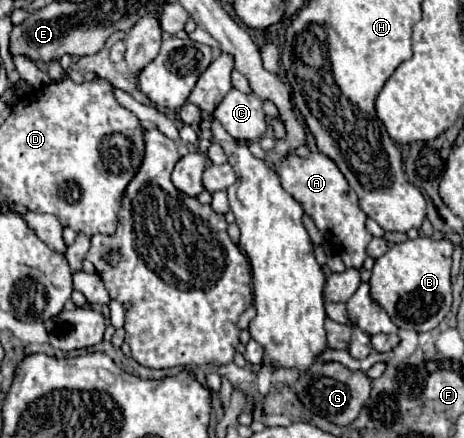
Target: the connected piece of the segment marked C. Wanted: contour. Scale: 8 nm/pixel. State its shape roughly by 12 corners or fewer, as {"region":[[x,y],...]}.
{"region":[[230,89],[214,109],[234,139],[256,141],[266,131],[262,101]]}

